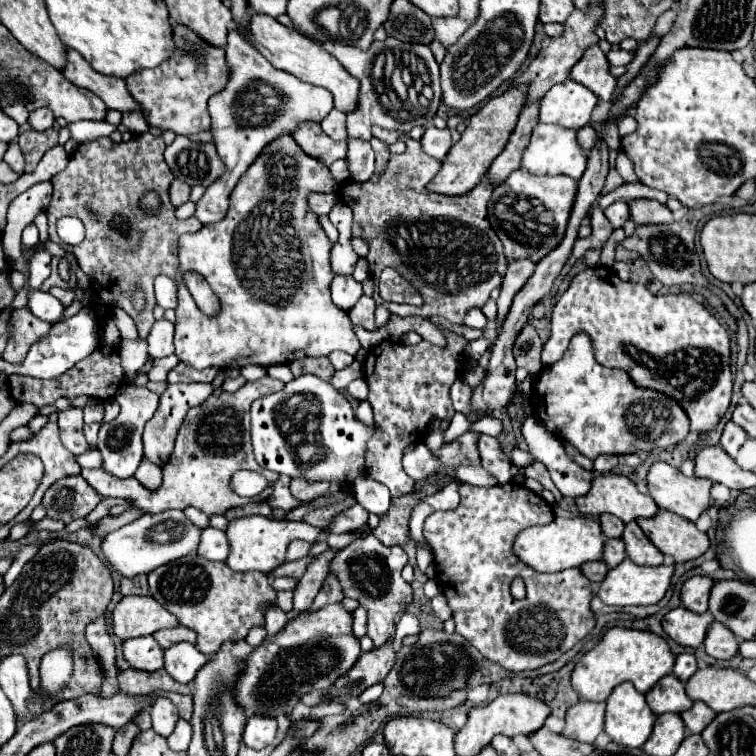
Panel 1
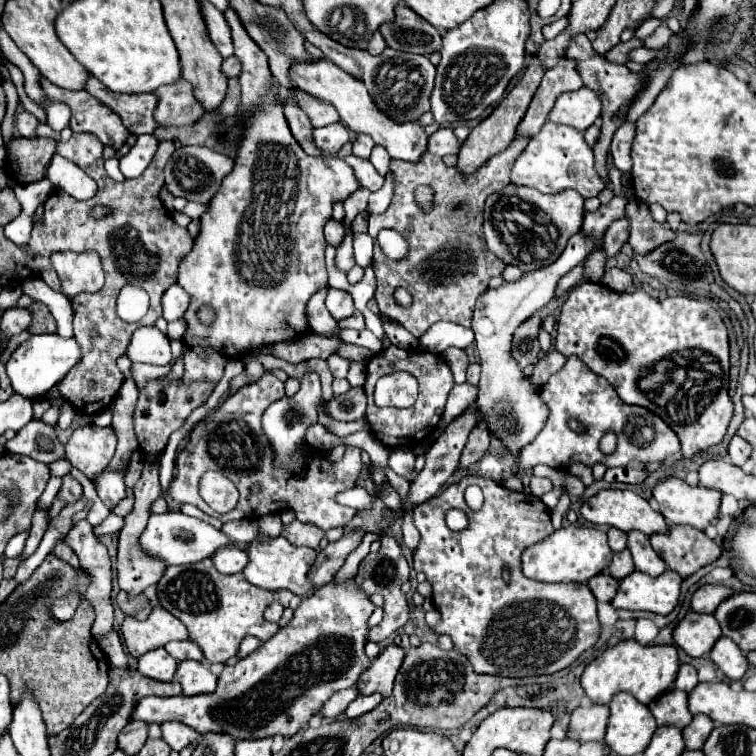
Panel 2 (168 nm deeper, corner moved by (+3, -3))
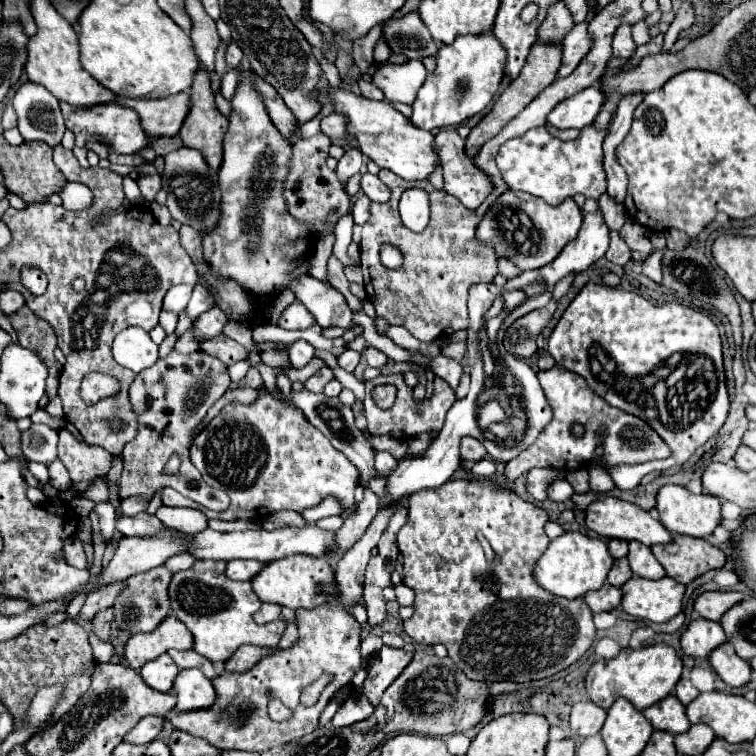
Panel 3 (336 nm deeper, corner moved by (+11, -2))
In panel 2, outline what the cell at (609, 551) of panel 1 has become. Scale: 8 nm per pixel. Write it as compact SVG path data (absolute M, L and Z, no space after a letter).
M629 549L613 555L613 561L611 561L611 565L609 565L609 575L611 575L611 577L615 577L617 581L621 581L623 577L631 575L633 571L635 571L635 565L633 565L633 559L631 559Z

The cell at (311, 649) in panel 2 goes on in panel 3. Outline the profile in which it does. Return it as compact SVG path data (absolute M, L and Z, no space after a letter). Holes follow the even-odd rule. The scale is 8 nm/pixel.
M393 504L393 508L381 506L371 526L367 528L367 532L355 542L353 548L345 552L345 556L339 560L335 568L337 594L329 604L321 604L317 608L311 608L309 612L305 612L305 608L301 608L301 612L295 612L299 638L297 638L297 644L293 644L293 648L285 648L285 650L273 648L271 654L263 656L247 672L223 670L221 676L213 680L213 686L217 692L217 700L213 702L213 708L207 708L201 712L171 710L167 714L167 720L177 730L203 738L219 750L263 752L313 732L319 726L319 716L325 710L327 702L335 696L339 688L347 686L353 680L353 676L361 670L361 654L359 654L361 624L357 624L357 620L349 616L349 604L359 604L359 600L363 598L363 572L371 558L371 550L377 546L381 532L389 522L389 516L393 516L393 512L397 512L397 508L403 508L403 506L405 504ZM323 674L331 674L333 680L325 686L317 704L311 708L299 706L299 696L303 688L313 684ZM271 698L281 700L295 714L285 722L273 722L267 714L267 704Z

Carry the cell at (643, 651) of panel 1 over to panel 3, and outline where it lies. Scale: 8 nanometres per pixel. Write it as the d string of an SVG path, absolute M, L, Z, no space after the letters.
M651 644L639 650L623 648L615 658L599 660L589 668L585 678L585 688L587 688L589 700L605 710L613 704L617 696L625 696L637 710L645 710L647 706L671 694L677 680L681 678L681 670L683 670L681 658L667 644Z

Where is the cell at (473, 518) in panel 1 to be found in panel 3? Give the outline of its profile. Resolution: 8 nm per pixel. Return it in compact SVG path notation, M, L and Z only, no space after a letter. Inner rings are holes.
M449 480L445 484L441 484L441 488L427 488L417 492L417 496L409 498L409 516L405 526L397 532L397 546L403 554L403 584L407 584L409 588L415 590L415 614L403 622L405 632L419 644L445 644L449 650L449 658L457 664L457 668L461 668L465 672L465 676L469 676L471 680L485 680L485 682L499 682L499 680L513 680L513 682L531 682L531 680L539 680L539 678L547 678L553 676L555 672L571 666L573 662L577 662L593 644L595 640L595 626L593 626L593 614L589 610L589 606L585 604L585 600L579 596L577 600L565 600L559 596L553 596L551 592L545 592L545 588L541 588L533 576L533 564L537 562L537 558L545 552L549 538L543 532L545 522L549 520L549 516L537 508L531 502L521 500L515 492L501 488L499 484L493 482L477 482L477 480ZM479 536L485 536L485 540L491 544L491 548L497 554L497 560L493 564L489 564L485 560L483 554L483 546L479 542Z

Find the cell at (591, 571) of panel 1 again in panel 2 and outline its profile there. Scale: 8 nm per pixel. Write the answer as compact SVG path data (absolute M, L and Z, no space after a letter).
M601 573L601 577L593 577L593 581L589 581L589 589L593 591L595 599L601 603L611 603L613 597L617 595L619 589L619 581L613 579L607 573Z

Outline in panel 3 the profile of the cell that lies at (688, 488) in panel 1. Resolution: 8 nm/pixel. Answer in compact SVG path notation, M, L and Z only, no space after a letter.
M667 484L657 492L659 520L671 534L703 538L721 520L721 500L709 494L693 494L683 486Z

